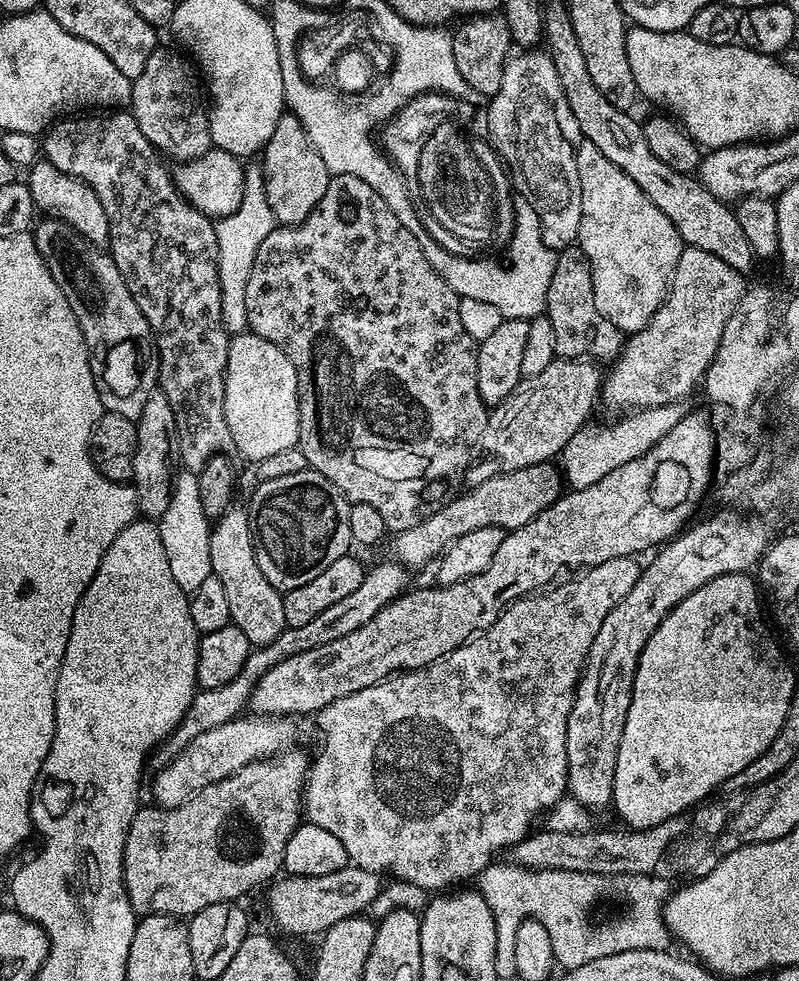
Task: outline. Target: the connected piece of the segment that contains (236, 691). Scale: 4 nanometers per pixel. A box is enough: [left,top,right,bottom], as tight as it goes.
[155,558,409,769]

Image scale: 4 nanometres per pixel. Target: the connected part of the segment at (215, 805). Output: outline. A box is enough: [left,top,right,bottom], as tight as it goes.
[124,750,310,918]

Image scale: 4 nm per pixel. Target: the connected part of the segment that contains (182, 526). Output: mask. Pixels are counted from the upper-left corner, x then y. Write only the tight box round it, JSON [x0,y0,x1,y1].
[158,469,212,594]

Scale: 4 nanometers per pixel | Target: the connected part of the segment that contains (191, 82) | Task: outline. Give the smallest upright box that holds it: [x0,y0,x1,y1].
[130,46,213,162]

